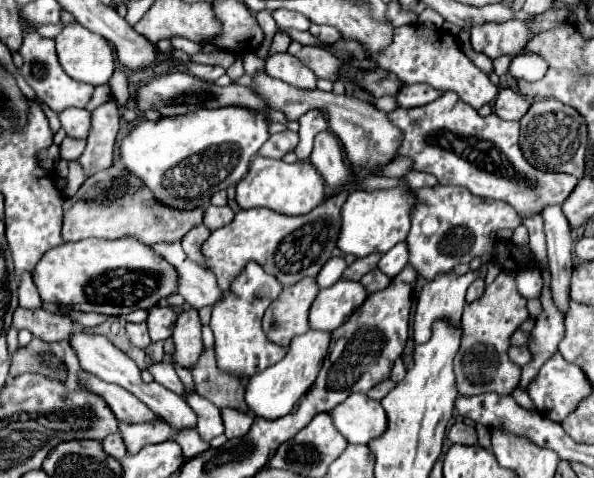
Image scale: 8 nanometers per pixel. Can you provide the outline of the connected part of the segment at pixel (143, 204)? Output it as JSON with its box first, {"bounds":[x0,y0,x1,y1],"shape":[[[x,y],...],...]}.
{"bounds":[61,160,203,244],"shape":[[[115,160],[111,168],[93,174],[73,198],[65,198],[61,236],[65,242],[75,242],[85,238],[117,240],[123,236],[131,236],[143,244],[177,242],[193,226],[201,222],[203,222],[201,208],[185,212],[159,204],[147,188],[141,188],[141,180],[129,174],[123,168],[121,160]]]}

